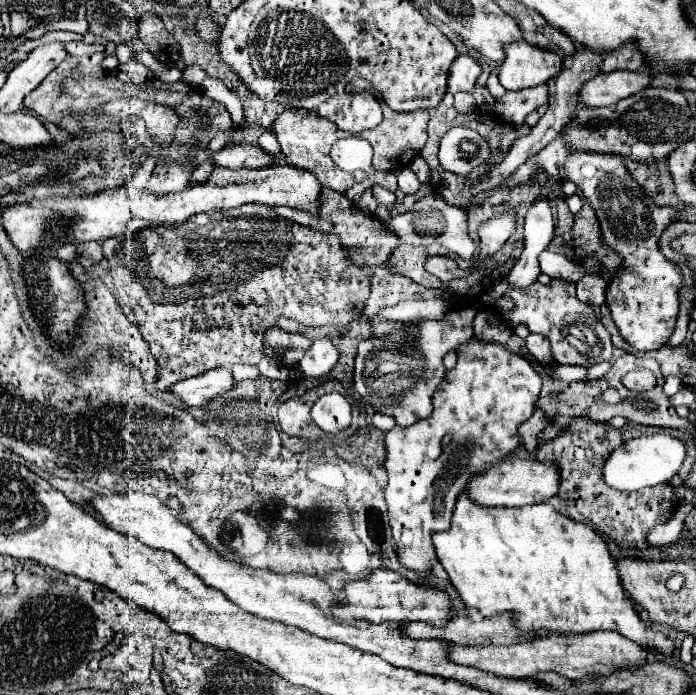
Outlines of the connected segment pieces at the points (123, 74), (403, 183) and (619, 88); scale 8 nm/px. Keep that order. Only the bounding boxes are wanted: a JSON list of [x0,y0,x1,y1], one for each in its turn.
[[118,60,154,84],[394,168,422,194],[578,72,652,106]]

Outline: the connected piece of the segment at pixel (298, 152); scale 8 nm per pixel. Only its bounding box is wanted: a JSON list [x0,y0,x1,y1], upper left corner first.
[274,108,336,176]

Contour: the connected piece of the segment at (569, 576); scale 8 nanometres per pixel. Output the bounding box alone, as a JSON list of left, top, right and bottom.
[432,486,676,656]

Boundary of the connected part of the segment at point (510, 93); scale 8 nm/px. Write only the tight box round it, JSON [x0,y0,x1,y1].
[496,84,548,126]

